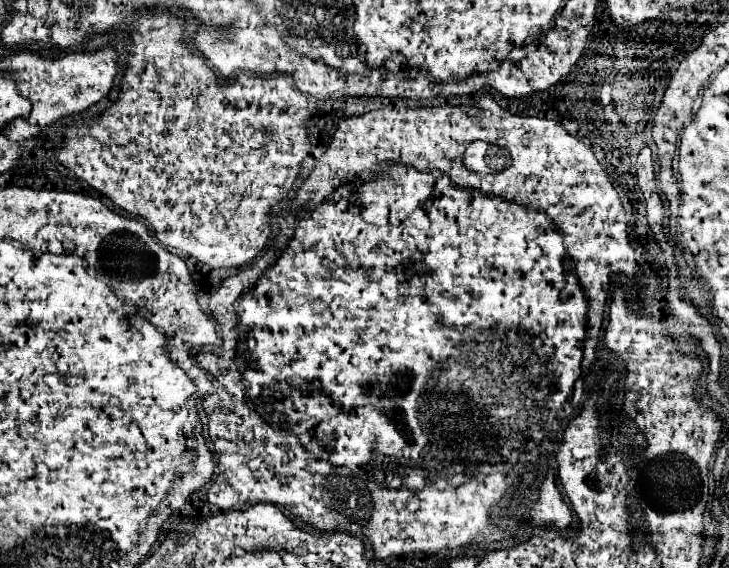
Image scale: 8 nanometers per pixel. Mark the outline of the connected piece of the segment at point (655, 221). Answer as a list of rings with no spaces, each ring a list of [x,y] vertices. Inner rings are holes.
[[[660,196],[653,197],[651,201],[647,201],[647,217],[649,217],[651,229],[655,229],[655,227],[659,227],[659,225],[661,225],[663,215],[665,215],[665,209],[663,209],[663,202]]]

